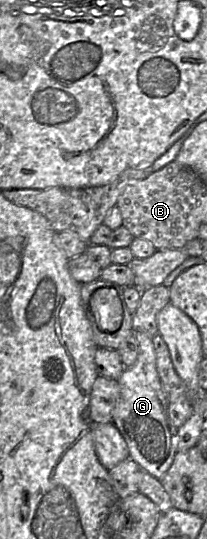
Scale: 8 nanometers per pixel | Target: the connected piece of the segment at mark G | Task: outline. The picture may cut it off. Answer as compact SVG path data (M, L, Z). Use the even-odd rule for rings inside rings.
M144 332L134 333L139 344L139 353L134 365L125 367L117 379L120 384L120 394L113 412L113 424L127 443L129 458L146 472L161 479L171 467L177 453L178 428L169 420L169 402L157 371L152 337Z

